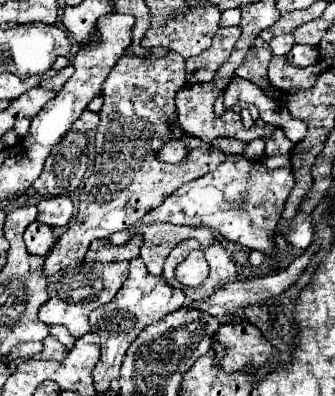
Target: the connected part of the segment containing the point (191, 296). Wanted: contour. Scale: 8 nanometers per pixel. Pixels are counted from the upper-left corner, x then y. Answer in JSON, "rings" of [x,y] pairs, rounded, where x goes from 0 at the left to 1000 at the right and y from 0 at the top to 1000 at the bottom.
{"rings":[[[666,621],[618,626],[612,646],[618,646],[618,662],[630,672],[630,687],[624,687],[618,707],[600,722],[588,722],[588,727],[546,727],[546,737],[558,747],[558,763],[630,747],[642,732],[666,727],[672,712],[719,707],[713,692],[707,692],[707,672],[696,667],[696,657],[684,652],[684,641],[672,636]]]}

